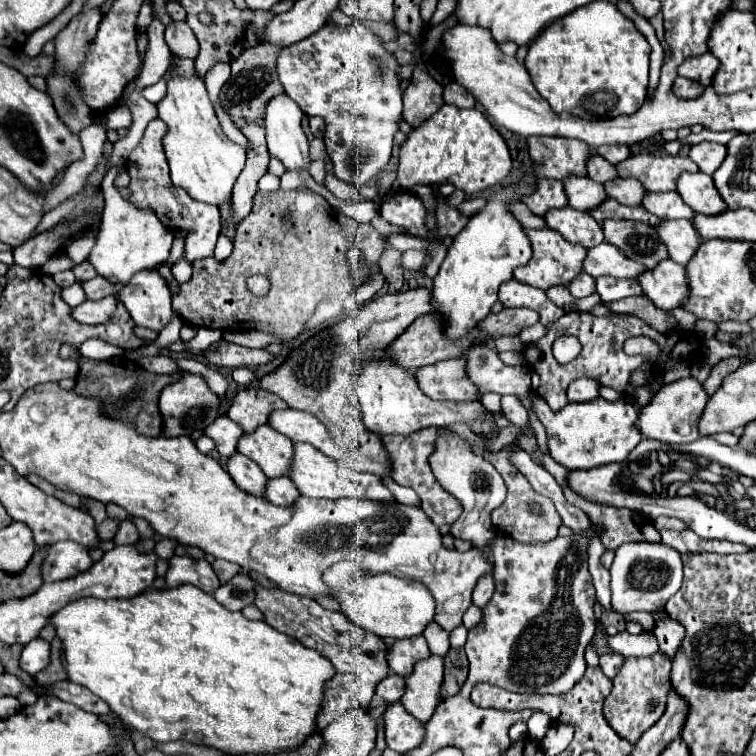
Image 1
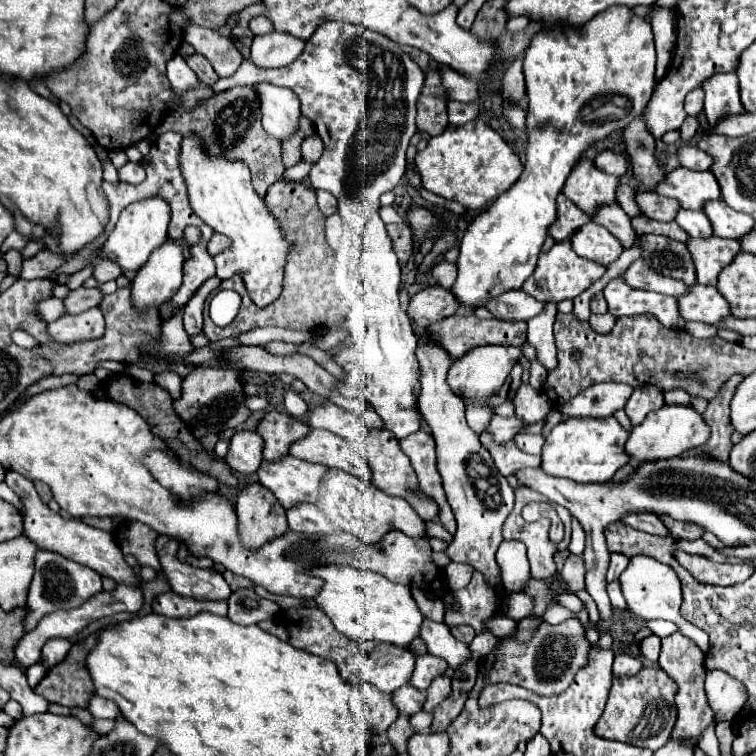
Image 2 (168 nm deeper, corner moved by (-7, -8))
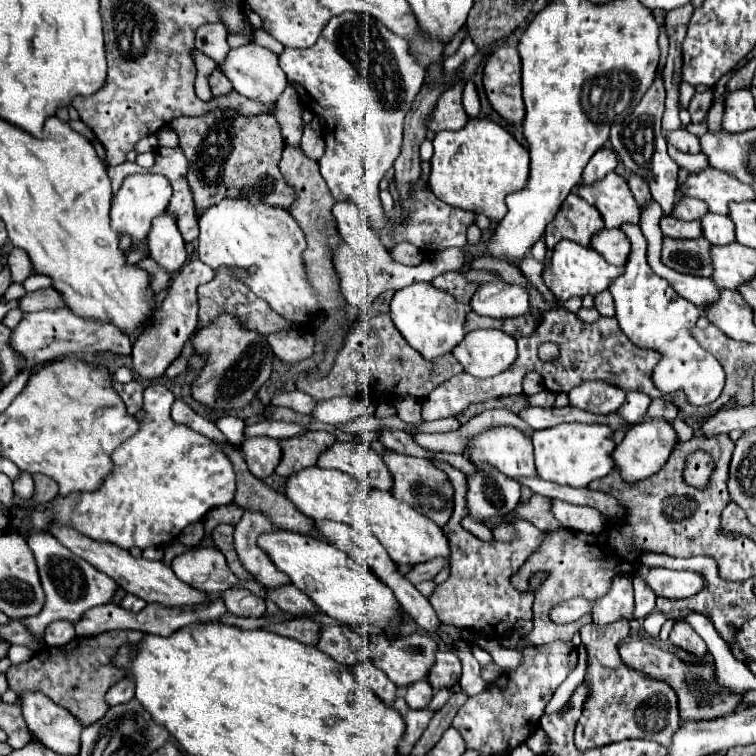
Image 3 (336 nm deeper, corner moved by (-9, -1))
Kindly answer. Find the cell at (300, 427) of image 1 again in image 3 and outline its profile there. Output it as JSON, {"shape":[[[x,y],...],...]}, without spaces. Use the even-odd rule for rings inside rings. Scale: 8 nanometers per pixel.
{"shape":[[[336,440],[326,452],[322,452],[322,456],[318,456],[318,466],[342,470],[380,490],[390,490],[392,486],[392,476],[382,458],[360,440]]]}

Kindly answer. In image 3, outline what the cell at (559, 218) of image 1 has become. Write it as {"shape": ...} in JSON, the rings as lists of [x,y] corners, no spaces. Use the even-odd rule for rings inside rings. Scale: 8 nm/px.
{"shape":[[[602,228],[602,232],[590,240],[590,246],[614,266],[624,266],[630,252],[630,240],[620,228]]]}

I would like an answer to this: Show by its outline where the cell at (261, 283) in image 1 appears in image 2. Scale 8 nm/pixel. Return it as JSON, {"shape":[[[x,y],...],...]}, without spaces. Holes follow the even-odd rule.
{"shape":[[[188,135],[182,141],[180,169],[188,185],[190,205],[194,213],[208,227],[212,227],[214,233],[222,233],[232,241],[226,251],[214,255],[216,275],[220,279],[228,279],[238,273],[244,277],[250,299],[258,307],[274,303],[282,293],[282,277],[286,257],[290,253],[290,241],[286,241],[280,223],[268,211],[266,201],[254,191],[248,167],[224,157],[210,157],[208,153],[204,153],[198,139],[194,135]]]}

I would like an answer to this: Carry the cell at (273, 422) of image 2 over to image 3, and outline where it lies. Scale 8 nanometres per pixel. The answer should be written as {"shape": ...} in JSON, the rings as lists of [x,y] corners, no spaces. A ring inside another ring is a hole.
{"shape":[[[308,430],[304,434],[278,440],[282,448],[282,456],[276,472],[286,478],[296,470],[314,466],[318,454],[326,450],[332,442],[334,442],[334,436],[326,430]]]}

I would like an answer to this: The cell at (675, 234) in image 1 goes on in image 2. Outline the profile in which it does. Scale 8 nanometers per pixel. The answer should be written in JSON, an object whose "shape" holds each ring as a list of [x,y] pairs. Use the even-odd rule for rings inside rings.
{"shape":[[[714,235],[710,239],[688,239],[688,249],[696,263],[698,283],[716,285],[720,271],[740,253],[740,243]]]}

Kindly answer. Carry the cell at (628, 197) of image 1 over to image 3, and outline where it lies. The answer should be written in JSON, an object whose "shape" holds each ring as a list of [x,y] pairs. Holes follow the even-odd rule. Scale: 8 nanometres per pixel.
{"shape":[[[684,196],[682,200],[676,200],[672,216],[676,220],[700,220],[706,212],[708,212],[708,208],[706,208],[706,204],[702,200]]]}

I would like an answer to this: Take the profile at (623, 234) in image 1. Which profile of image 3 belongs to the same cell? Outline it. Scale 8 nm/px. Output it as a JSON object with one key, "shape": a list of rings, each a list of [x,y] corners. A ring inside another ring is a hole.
{"shape":[[[700,236],[696,240],[674,240],[664,238],[662,244],[662,262],[682,274],[692,276],[712,276],[712,262],[710,262],[710,242]]]}

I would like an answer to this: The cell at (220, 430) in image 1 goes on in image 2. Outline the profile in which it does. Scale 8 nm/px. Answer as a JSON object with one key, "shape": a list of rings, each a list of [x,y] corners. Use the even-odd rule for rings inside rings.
{"shape":[[[236,431],[230,439],[230,451],[226,455],[228,465],[238,473],[252,475],[264,461],[262,449],[264,439],[256,431]]]}

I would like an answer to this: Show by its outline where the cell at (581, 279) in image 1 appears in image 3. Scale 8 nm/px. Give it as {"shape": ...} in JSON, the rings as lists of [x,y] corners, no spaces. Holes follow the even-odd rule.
{"shape":[[[600,292],[598,296],[594,296],[594,308],[602,314],[602,316],[614,316],[614,302],[610,292]]]}

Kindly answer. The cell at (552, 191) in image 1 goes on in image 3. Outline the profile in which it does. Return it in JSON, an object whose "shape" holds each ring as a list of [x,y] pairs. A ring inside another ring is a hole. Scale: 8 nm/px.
{"shape":[[[570,192],[558,216],[550,222],[550,228],[546,228],[544,238],[548,248],[554,248],[554,244],[560,242],[562,238],[588,246],[592,234],[596,234],[602,228],[604,224],[600,212],[588,202],[584,202],[580,196]]]}

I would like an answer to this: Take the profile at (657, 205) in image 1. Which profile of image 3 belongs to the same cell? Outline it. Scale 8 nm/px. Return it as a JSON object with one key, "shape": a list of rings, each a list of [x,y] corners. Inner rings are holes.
{"shape":[[[708,212],[706,216],[702,216],[700,220],[702,224],[702,234],[708,242],[712,244],[730,244],[734,242],[734,224],[728,216],[718,216]]]}

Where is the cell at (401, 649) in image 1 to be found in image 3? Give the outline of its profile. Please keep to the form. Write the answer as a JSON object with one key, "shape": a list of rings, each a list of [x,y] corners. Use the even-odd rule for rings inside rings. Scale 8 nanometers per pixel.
{"shape":[[[438,650],[436,652],[436,662],[434,668],[430,668],[426,680],[430,682],[430,686],[434,690],[446,688],[446,686],[454,686],[456,680],[460,678],[460,660],[452,650]]]}

